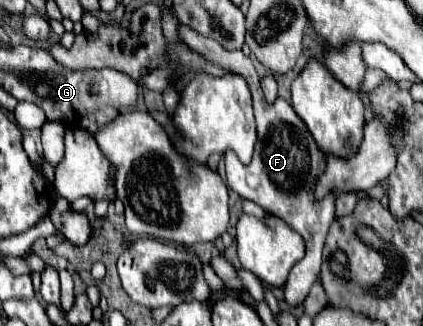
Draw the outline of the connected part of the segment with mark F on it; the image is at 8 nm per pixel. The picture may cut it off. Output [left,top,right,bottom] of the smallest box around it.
[196,39,336,305]

